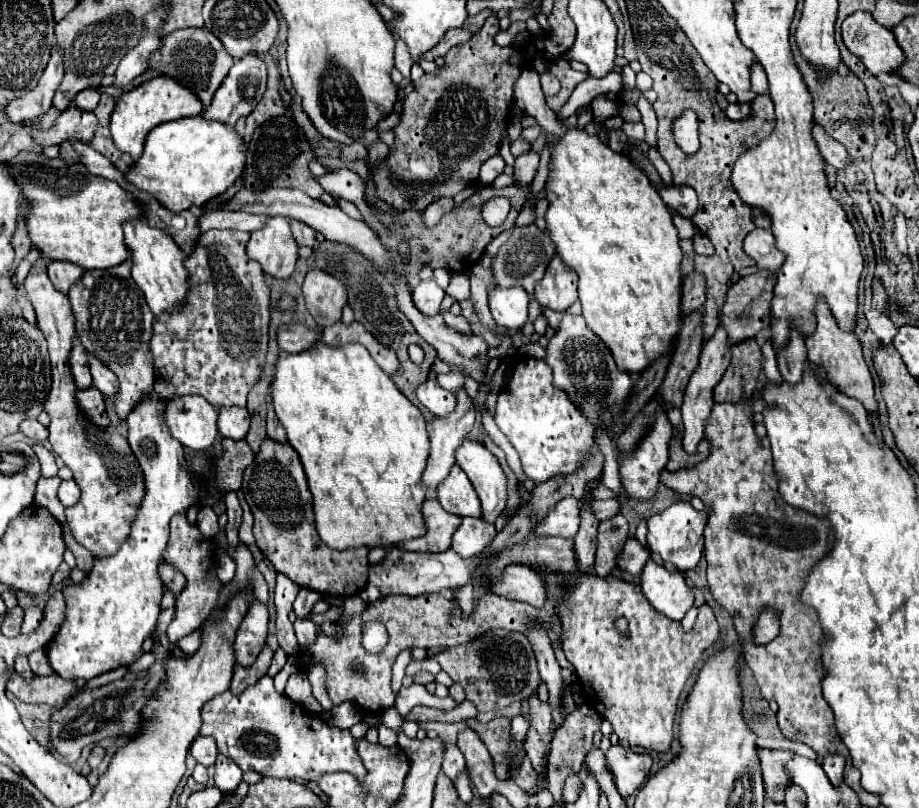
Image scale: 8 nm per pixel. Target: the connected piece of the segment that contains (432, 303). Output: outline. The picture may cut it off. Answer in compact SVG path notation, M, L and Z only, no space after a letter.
M435 280L419 282L419 286L415 286L413 290L413 302L417 310L423 312L425 316L435 316L439 312L439 304L443 296L445 296L445 290Z

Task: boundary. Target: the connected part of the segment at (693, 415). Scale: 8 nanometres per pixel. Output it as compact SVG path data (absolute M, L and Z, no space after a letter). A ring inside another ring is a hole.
M717 330L713 334L713 338L703 346L701 350L701 356L699 356L699 366L695 368L687 388L685 388L685 398L683 398L683 404L681 404L681 414L683 414L683 426L685 426L685 432L683 432L683 448L687 454L695 454L699 442L705 438L705 424L711 416L711 408L713 408L713 388L721 382L725 370L729 368L729 344L727 344L727 338L725 338L725 330Z

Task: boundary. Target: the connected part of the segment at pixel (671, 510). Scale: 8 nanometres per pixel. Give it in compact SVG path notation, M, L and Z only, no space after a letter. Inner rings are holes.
M677 502L665 508L661 514L655 514L647 522L647 544L649 548L661 556L663 562L673 564L679 572L693 570L703 554L703 528L705 528L705 514L697 512L689 502Z

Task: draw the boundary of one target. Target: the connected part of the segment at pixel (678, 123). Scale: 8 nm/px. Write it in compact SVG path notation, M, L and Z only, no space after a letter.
M685 110L673 124L673 136L679 142L681 148L687 152L695 152L699 148L699 138L697 138L697 114L693 110Z

